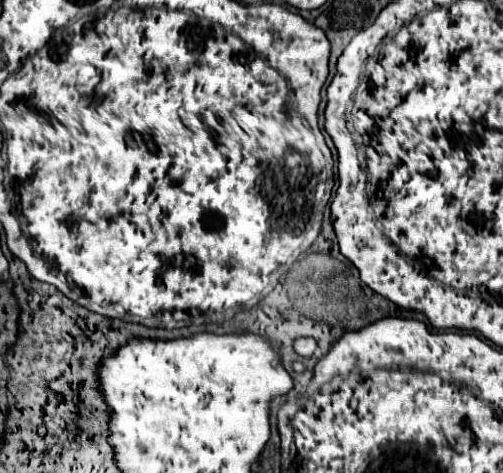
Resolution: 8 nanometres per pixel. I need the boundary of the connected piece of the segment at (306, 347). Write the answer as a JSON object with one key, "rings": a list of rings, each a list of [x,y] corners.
{"rings":[[[309,337],[307,339],[295,339],[293,345],[295,345],[293,351],[297,355],[301,355],[301,357],[311,357],[315,353],[315,349],[317,349],[317,343],[313,339],[309,339]]]}

